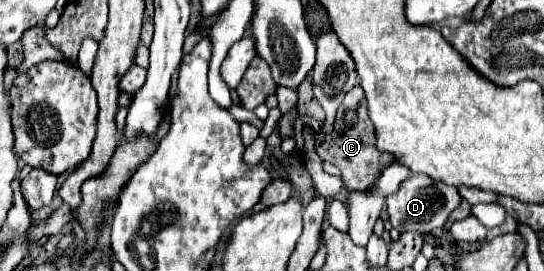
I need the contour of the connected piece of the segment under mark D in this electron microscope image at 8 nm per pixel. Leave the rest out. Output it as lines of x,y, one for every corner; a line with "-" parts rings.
411,174
411,178
405,178
397,190
397,194
387,198
387,214
391,220
391,226
399,232
419,230
419,232
431,232
445,224
447,216
461,204
459,190
455,186
447,186
443,182
431,180
425,174

